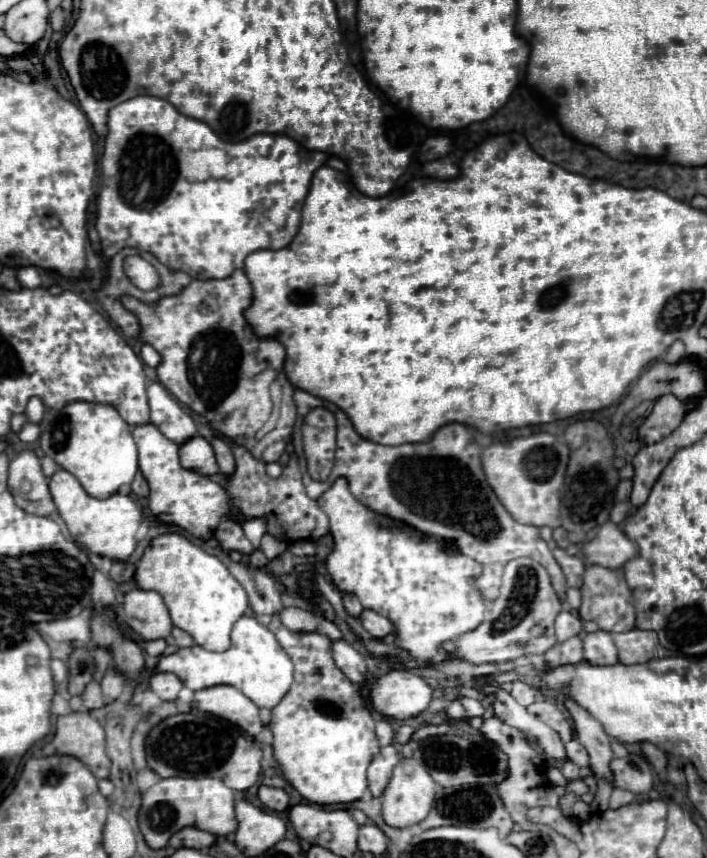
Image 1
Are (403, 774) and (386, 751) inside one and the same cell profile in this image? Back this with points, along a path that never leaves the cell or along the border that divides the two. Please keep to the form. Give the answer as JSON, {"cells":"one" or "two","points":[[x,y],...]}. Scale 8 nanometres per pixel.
{"cells":"two","points":[[380,797],[383,795],[385,788],[387,788],[393,770],[400,762],[402,756]]}

